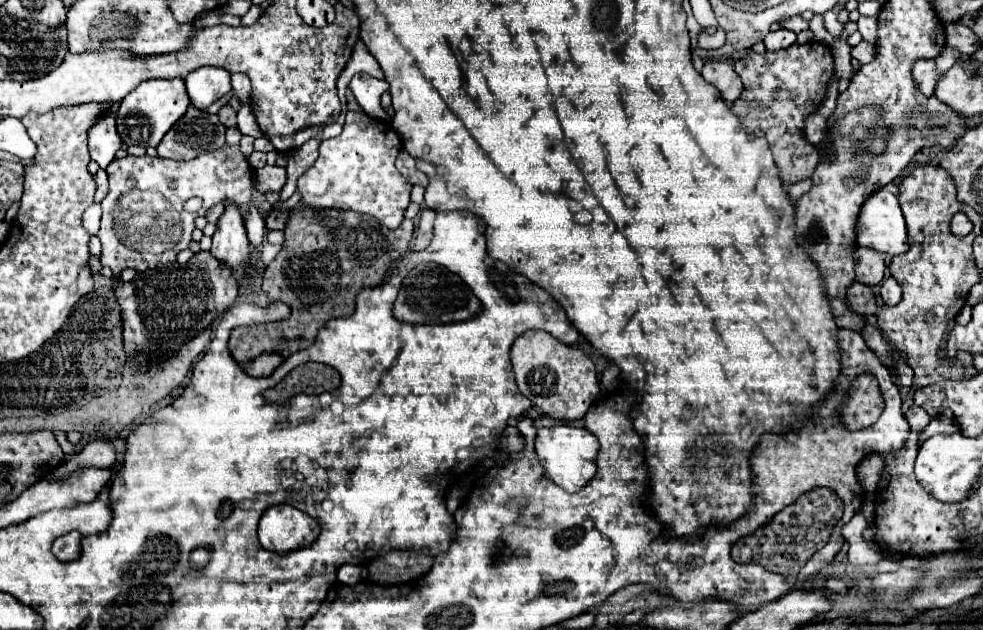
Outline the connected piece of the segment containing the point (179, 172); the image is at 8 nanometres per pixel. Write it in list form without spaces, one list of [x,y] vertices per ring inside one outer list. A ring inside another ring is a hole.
[[[223,146],[223,150],[215,150],[187,162],[159,156],[115,158],[107,166],[107,174],[109,194],[101,202],[103,218],[97,236],[103,244],[101,264],[111,268],[115,276],[119,276],[123,268],[143,272],[161,262],[175,262],[175,256],[191,242],[191,232],[195,230],[193,222],[197,216],[205,216],[205,212],[219,202],[245,206],[251,202],[253,194],[251,166],[239,152],[239,146]],[[193,196],[199,196],[203,206],[199,212],[189,214],[183,204]]]

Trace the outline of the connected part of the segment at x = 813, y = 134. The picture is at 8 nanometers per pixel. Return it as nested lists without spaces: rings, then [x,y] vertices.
[[[815,112],[807,120],[807,138],[811,144],[819,144],[827,136],[827,120]]]

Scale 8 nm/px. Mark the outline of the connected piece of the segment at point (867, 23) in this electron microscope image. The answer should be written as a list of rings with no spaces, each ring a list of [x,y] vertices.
[[[861,16],[857,20],[857,24],[859,24],[859,32],[861,32],[863,40],[869,42],[869,44],[875,44],[877,42],[877,18]]]

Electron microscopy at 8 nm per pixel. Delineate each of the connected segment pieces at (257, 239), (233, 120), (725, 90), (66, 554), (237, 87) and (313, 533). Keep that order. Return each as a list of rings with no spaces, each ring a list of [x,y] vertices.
[[[251,202],[249,210],[245,214],[245,228],[247,228],[247,238],[251,242],[251,246],[261,246],[265,240],[265,220],[261,218],[257,204]]]
[[[225,104],[225,106],[217,112],[217,116],[219,116],[219,120],[223,122],[225,128],[235,128],[235,126],[237,126],[237,112],[233,110],[231,104]]]
[[[707,62],[701,70],[701,76],[721,92],[721,98],[727,104],[733,104],[743,90],[739,74],[735,74],[733,66],[727,62]]]
[[[69,532],[53,542],[53,554],[63,562],[71,562],[71,560],[79,558],[79,550],[81,550],[81,534],[79,532]]]
[[[233,74],[233,92],[239,104],[249,104],[251,96],[251,82],[245,74]]]
[[[279,504],[263,512],[259,522],[259,542],[269,552],[287,554],[311,546],[319,536],[319,524],[305,512]]]

